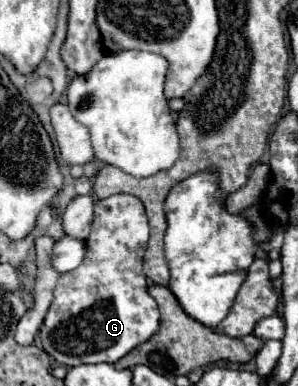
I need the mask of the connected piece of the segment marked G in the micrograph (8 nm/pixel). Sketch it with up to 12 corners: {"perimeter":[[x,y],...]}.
{"perimeter":[[96,201],[82,265],[38,331],[64,367],[116,363],[158,329],[144,205]]}

